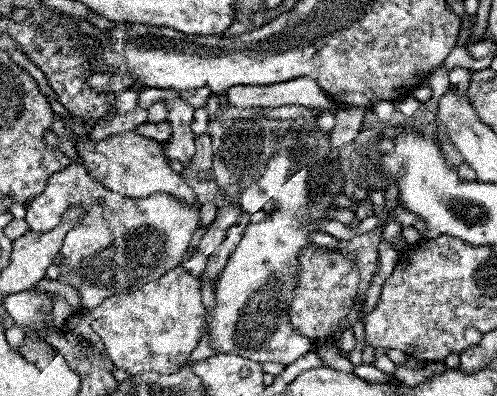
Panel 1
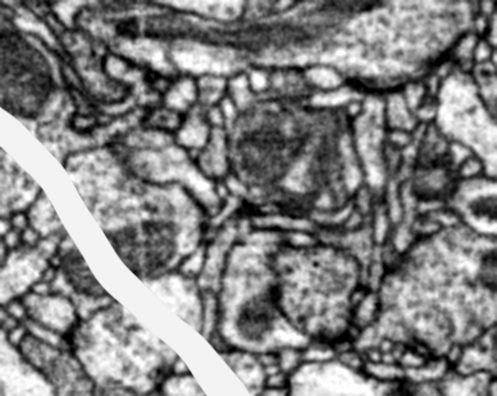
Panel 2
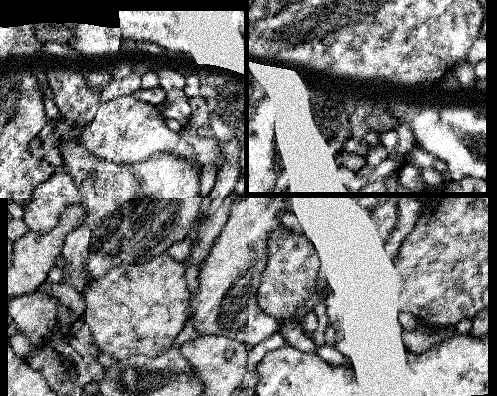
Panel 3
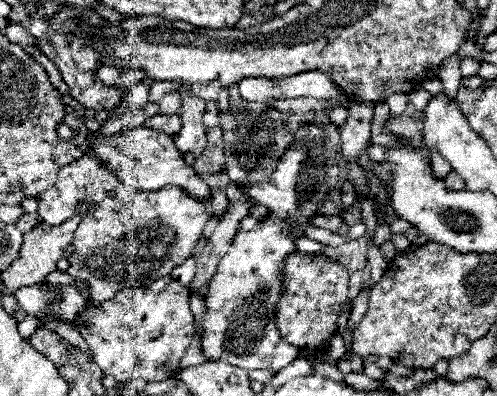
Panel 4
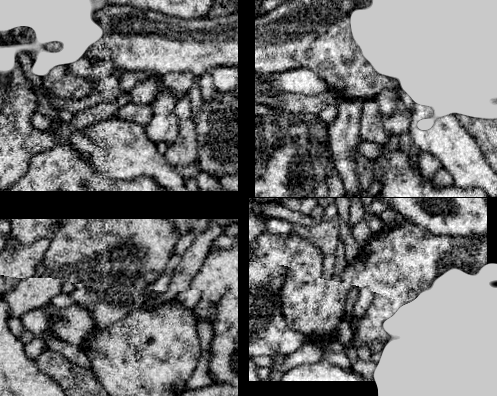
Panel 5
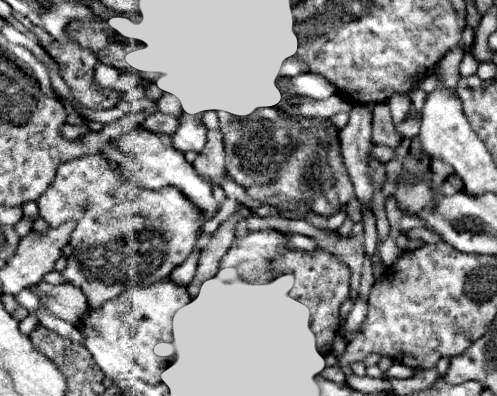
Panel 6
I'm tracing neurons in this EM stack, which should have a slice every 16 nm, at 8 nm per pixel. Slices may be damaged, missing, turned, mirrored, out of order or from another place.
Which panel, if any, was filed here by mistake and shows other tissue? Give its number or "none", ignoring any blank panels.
none

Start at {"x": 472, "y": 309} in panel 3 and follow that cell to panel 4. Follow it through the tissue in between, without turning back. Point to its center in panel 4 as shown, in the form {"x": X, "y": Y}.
{"x": 433, "y": 304}

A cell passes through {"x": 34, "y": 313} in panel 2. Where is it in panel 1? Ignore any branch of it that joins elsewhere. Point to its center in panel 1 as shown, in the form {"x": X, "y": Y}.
{"x": 61, "y": 310}

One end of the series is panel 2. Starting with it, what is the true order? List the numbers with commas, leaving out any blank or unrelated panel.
2, 6, 5, 4, 1, 3

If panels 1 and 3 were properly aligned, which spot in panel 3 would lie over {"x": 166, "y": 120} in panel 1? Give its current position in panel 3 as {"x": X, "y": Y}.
{"x": 159, "y": 86}

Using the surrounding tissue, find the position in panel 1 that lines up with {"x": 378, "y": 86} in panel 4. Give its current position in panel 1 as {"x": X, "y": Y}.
{"x": 366, "y": 93}

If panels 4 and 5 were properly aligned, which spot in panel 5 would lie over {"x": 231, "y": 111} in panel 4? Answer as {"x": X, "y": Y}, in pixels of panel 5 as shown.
{"x": 203, "y": 101}

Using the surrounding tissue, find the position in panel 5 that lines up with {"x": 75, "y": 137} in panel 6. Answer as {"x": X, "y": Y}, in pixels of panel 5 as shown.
{"x": 47, "y": 127}

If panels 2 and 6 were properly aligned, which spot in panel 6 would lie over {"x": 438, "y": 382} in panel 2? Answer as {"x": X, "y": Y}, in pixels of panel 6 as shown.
{"x": 427, "y": 393}

